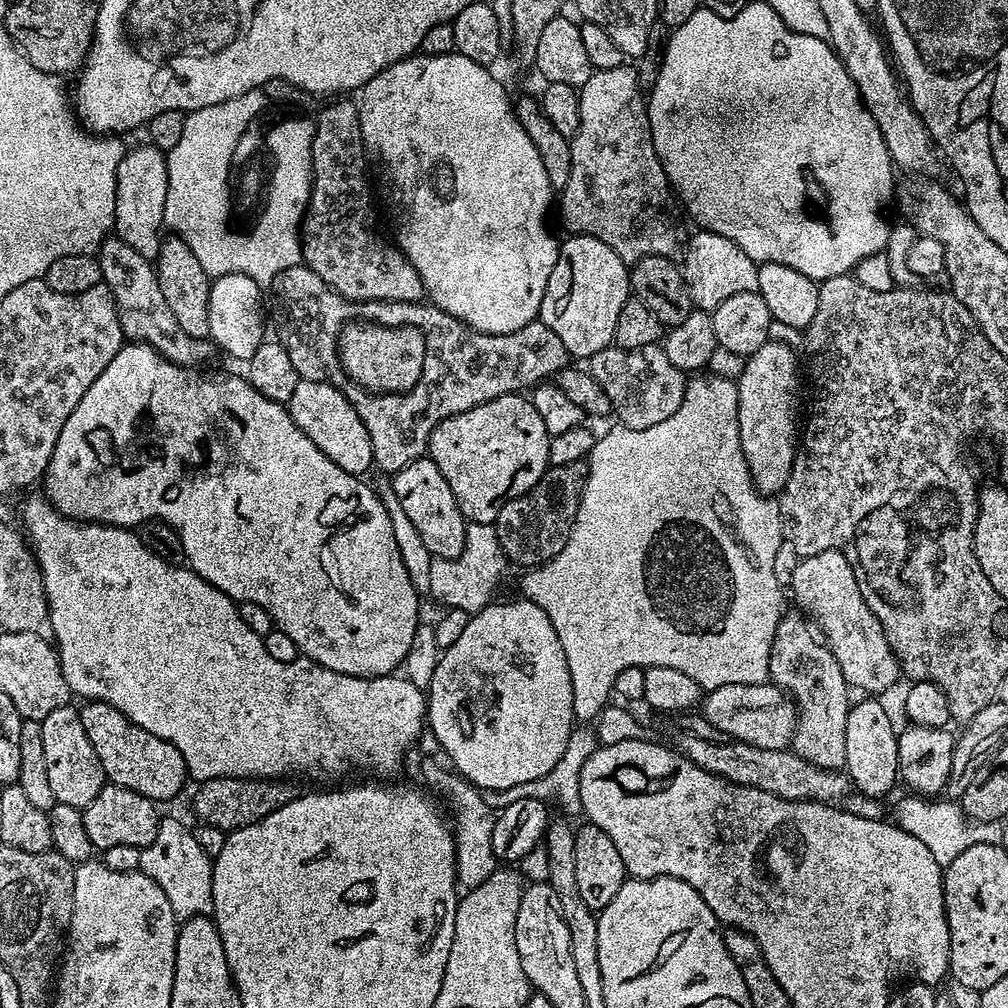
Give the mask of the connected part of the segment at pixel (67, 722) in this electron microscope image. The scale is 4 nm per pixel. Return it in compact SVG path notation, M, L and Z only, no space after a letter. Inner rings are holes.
M66 703L58 710L50 710L46 718L40 721L42 730L42 750L46 757L46 778L50 782L50 790L54 790L54 798L57 804L74 806L83 809L98 798L98 790L102 790L106 783L106 777L102 770L102 762L98 762L98 754L94 754L94 746L90 746L90 738L86 738L86 729L82 726L82 718L79 711L71 703Z

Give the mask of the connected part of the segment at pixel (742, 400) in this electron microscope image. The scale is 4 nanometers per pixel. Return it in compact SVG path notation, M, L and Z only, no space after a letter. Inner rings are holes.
M769 338L756 353L743 361L744 369L741 370L736 380L738 430L742 442L742 454L746 458L746 466L752 475L753 484L764 494L779 494L784 491L796 457L798 447L796 391L800 388L800 376L796 373L796 352L797 349L793 345Z

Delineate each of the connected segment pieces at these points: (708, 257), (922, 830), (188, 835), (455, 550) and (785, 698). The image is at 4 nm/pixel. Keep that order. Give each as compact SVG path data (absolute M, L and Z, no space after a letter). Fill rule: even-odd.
M703 230L689 235L688 243L684 245L682 271L692 303L700 310L717 308L733 294L754 292L758 286L758 265L749 258L746 250L734 246L734 242L730 242L730 238L722 238L722 234Z
M907 794L908 796L899 800L896 806L896 823L900 828L912 834L914 838L926 846L934 860L942 868L948 867L954 858L966 850L975 841L985 844L998 844L1002 842L1002 834L1005 832L1005 825L998 820L987 822L978 822L973 825L974 836L966 836L966 826L968 819L959 803L952 800L925 800L916 794Z
M165 815L158 826L158 834L154 834L154 842L140 849L139 871L145 872L158 886L162 886L162 894L170 901L170 910L174 910L177 921L183 922L193 916L205 915L212 906L212 860L198 846L198 838L191 827L187 828L180 820Z
M421 458L410 462L401 472L391 477L390 487L402 502L402 508L414 527L422 536L433 557L442 560L455 560L466 551L464 544L468 540L466 521L458 502L454 498L454 490L450 490L450 482L438 470L431 458Z
M771 682L762 684L727 684L711 689L703 697L702 715L718 730L725 732L733 741L750 746L758 746L762 750L782 750L792 743L792 736L796 733L796 705L788 693L783 692Z

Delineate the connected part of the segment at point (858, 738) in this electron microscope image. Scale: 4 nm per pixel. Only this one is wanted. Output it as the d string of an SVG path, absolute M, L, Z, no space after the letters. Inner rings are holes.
M860 698L851 705L846 718L846 762L844 768L851 787L862 797L879 798L898 784L898 728L892 725L892 716L876 698Z

